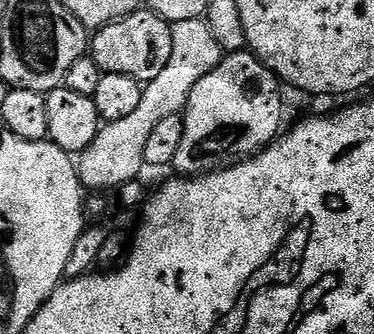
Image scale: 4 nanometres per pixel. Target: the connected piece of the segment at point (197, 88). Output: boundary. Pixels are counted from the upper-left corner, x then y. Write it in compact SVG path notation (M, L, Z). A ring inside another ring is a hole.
M247 50L225 54L217 67L206 73L206 77L198 81L198 85L194 85L188 98L188 106L182 112L182 145L178 145L178 153L172 162L175 174L180 177L209 175L211 171L222 171L225 167L233 167L236 163L251 159L270 146L285 126L284 95L280 92L280 87L282 88L281 80L277 79L275 73Z

